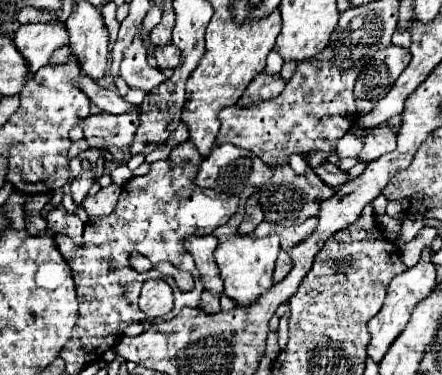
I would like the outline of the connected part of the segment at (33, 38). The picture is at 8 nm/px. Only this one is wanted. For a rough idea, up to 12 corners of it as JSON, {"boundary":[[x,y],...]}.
{"boundary":[[22,24],[14,44],[30,76],[68,44],[62,24]]}

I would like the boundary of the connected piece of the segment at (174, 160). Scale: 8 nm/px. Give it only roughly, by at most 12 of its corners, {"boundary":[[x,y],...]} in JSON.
{"boundary":[[192,142],[176,146],[168,162],[180,166],[184,162],[200,164],[200,154]]}

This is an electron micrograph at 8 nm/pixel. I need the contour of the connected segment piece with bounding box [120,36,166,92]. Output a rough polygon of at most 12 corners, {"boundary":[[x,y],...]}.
{"boundary":[[140,40],[124,50],[120,76],[130,88],[150,92],[166,78],[146,62]]}

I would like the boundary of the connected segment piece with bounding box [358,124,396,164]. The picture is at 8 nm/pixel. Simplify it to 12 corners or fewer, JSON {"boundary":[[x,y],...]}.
{"boundary":[[382,124],[364,140],[358,160],[368,162],[396,150],[396,136]]}

